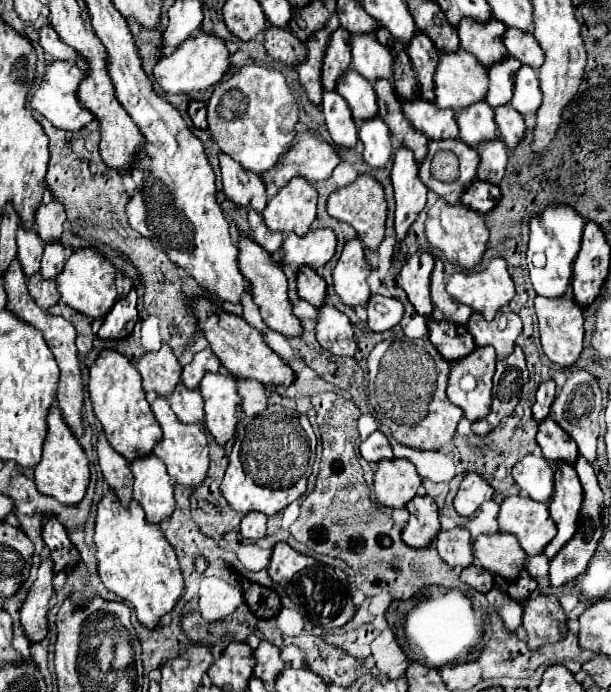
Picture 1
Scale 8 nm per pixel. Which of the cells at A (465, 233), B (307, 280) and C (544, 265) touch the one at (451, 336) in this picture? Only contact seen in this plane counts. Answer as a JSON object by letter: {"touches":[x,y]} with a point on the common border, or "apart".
{"A":"apart","B":"apart","C":"apart"}

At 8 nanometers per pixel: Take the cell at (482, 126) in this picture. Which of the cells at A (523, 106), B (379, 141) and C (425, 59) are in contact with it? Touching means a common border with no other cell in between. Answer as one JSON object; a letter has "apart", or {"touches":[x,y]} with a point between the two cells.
{"A":"apart","B":"apart","C":"apart"}

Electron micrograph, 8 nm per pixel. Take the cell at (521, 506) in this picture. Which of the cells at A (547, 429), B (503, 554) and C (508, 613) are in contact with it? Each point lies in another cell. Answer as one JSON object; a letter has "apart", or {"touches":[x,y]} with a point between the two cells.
{"A":"apart","B":{"touches":[517,540]},"C":"apart"}

